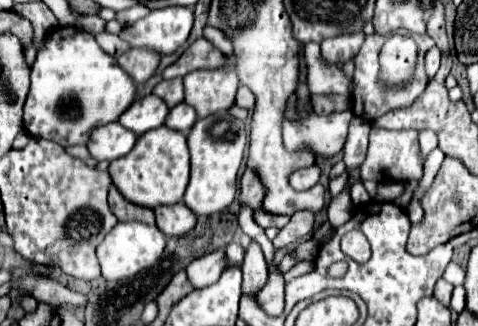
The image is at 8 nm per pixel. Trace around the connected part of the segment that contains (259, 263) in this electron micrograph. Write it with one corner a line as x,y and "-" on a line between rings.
254,240
246,248
244,262
242,262
242,272
244,272
242,292
258,292
258,290
262,290
262,286
268,280
268,266
266,266
262,248

